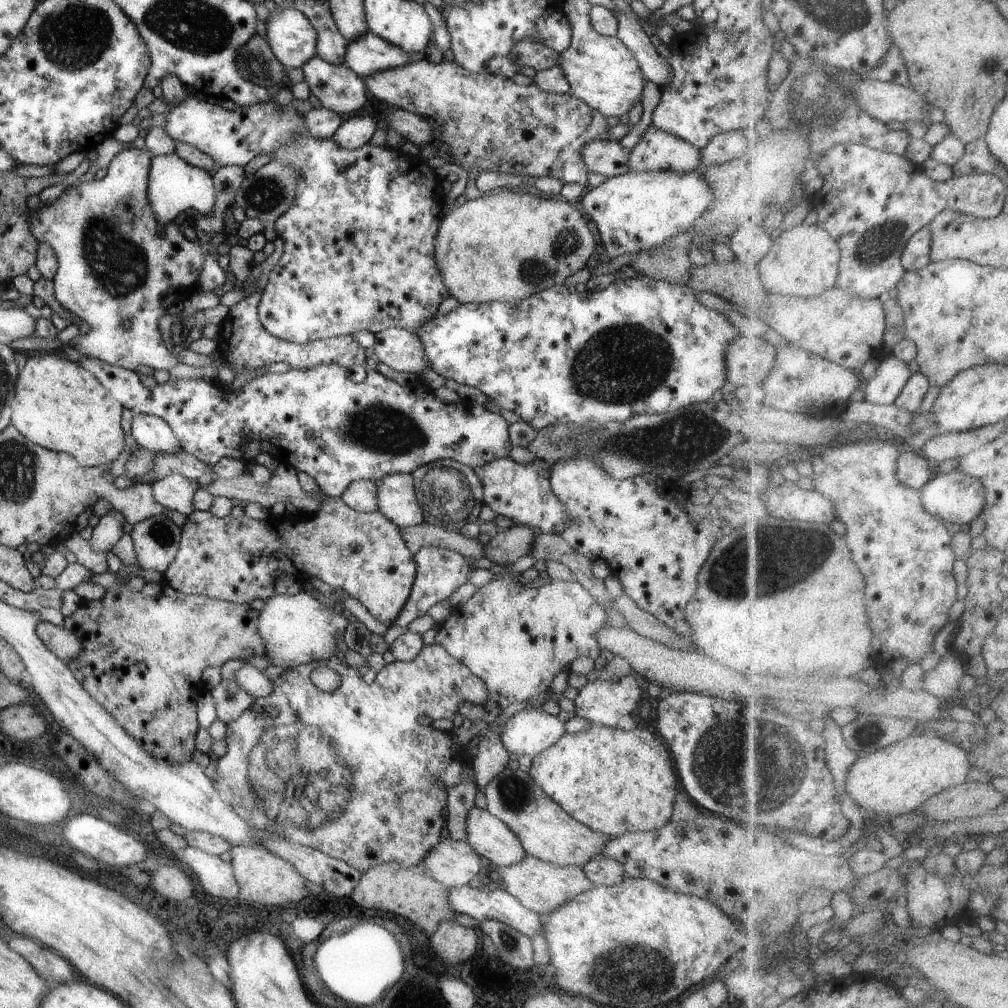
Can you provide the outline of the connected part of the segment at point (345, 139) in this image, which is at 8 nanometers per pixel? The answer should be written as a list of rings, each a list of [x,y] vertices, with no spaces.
[[[354,114],[331,136],[342,148],[359,149],[370,142],[376,132],[377,120],[368,114]]]

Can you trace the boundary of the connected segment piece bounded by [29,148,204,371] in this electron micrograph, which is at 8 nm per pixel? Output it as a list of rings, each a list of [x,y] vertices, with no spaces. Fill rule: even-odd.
[[[147,148],[124,150],[113,157],[106,172],[102,173],[102,178],[70,187],[52,204],[41,202],[39,209],[31,211],[29,218],[29,229],[35,239],[39,244],[44,243],[52,248],[52,252],[56,252],[58,268],[53,278],[54,298],[61,307],[70,310],[91,326],[86,338],[82,338],[82,342],[77,344],[74,350],[131,371],[134,371],[138,364],[167,371],[178,365],[179,358],[164,344],[158,320],[164,316],[169,306],[184,303],[193,294],[200,292],[198,278],[204,266],[204,252],[199,242],[192,242],[184,237],[174,221],[164,228],[165,236],[160,234],[158,221],[147,195],[149,168],[153,158]],[[128,196],[142,204],[144,216],[124,226],[116,218],[114,210],[118,202]],[[126,320],[132,322],[130,330],[122,328]]]

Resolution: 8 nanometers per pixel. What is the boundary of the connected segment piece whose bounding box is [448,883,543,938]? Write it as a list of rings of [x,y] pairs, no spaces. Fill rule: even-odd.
[[[471,883],[457,888],[450,888],[448,889],[448,904],[450,904],[452,912],[466,914],[477,920],[478,925],[486,922],[486,920],[498,920],[498,922],[514,928],[520,934],[525,934],[528,938],[543,934],[541,915],[520,904],[512,894],[508,894],[500,886],[479,888],[475,883]]]

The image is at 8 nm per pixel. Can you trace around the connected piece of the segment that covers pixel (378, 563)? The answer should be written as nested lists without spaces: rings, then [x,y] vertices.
[[[325,496],[323,507],[309,516],[299,513],[267,520],[257,520],[246,515],[218,518],[209,510],[193,510],[181,527],[178,552],[164,572],[163,579],[173,589],[187,595],[209,596],[233,603],[250,603],[256,598],[272,598],[275,595],[274,580],[282,572],[296,577],[300,582],[310,578],[319,579],[346,590],[352,598],[364,604],[372,616],[390,625],[410,596],[417,575],[417,564],[402,538],[399,526],[390,522],[380,511],[363,513],[350,508],[341,498]]]

